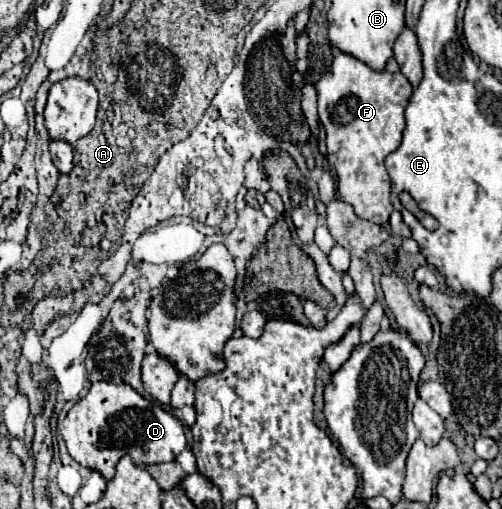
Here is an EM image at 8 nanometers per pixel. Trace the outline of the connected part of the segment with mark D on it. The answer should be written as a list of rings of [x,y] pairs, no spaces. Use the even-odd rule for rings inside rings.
[[[108,381],[92,383],[88,395],[68,411],[60,425],[60,433],[70,457],[80,465],[98,471],[106,481],[114,477],[116,461],[122,455],[130,455],[134,465],[148,465],[174,461],[176,455],[186,449],[184,427],[176,417],[172,417],[172,413],[146,401],[130,385],[114,385]],[[96,403],[106,403],[100,415]]]

